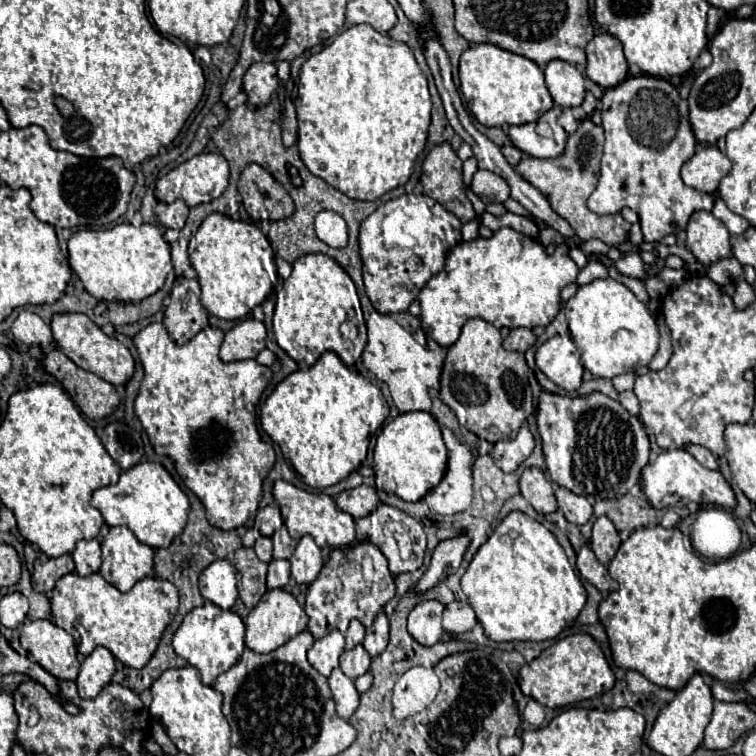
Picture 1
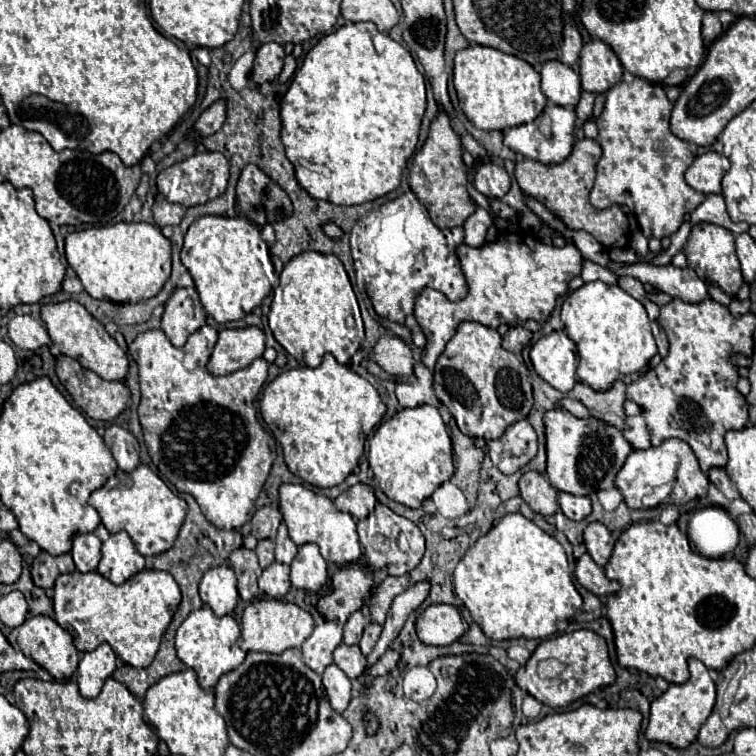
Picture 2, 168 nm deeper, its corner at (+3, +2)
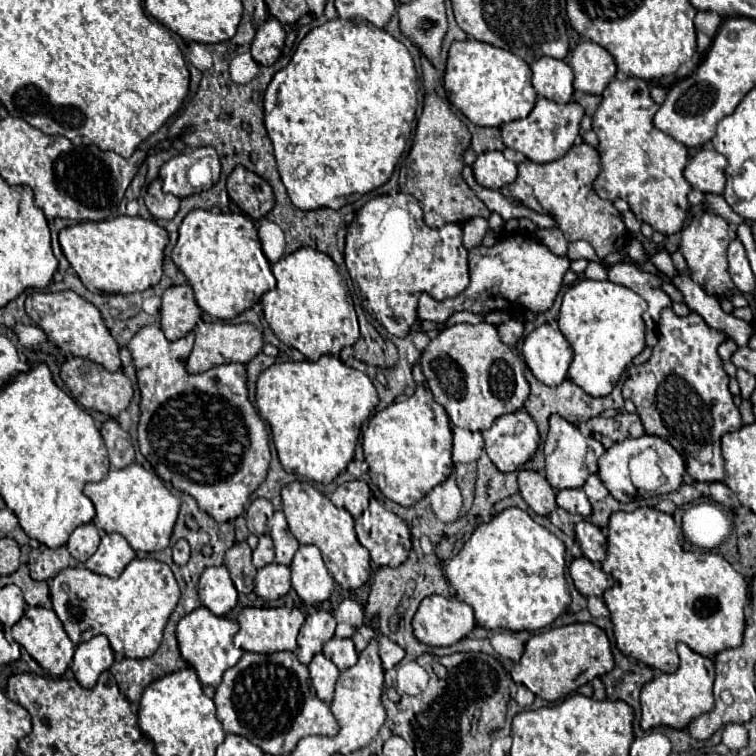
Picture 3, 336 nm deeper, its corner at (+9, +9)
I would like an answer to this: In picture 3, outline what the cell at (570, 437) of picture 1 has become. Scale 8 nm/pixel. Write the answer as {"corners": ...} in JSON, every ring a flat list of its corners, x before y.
{"corners":[[551,415,549,421,549,433,545,439,545,473,547,481,553,489,573,489,583,487,589,475,597,473,597,459,605,453,605,445,593,437,583,435,575,425,571,425,567,419,559,415]]}

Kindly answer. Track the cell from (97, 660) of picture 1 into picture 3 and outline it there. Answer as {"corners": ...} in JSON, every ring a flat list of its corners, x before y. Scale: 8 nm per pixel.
{"corners":[[95,635,93,639,81,643,75,649,75,657,71,661,71,671,79,685,93,687,97,677,113,665,113,649,103,635]]}

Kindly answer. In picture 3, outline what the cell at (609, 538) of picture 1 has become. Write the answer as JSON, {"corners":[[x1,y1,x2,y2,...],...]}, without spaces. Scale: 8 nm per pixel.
{"corners":[[579,521,575,525,575,539,583,551,583,555,593,561,601,563,607,553,607,539,601,533,601,529,589,521]]}

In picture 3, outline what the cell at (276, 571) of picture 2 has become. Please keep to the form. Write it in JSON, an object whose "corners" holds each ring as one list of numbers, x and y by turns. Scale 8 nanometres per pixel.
{"corners":[[271,563,257,571,255,575,255,591,259,597,271,601,283,597,291,589,291,573,287,565]]}

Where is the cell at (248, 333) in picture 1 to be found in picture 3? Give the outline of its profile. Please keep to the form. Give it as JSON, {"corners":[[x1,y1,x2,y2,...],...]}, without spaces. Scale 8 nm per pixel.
{"corners":[[221,321,201,323,195,327,195,335,197,335,195,345,187,359,189,373,203,373,203,371,207,371,215,365,223,365,223,363,249,363,263,347,263,337,251,323,239,323,239,325,221,323]]}

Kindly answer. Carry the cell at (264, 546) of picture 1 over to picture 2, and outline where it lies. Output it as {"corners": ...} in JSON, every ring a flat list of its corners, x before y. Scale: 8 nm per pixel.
{"corners":[[259,540,259,542,257,542,255,552,257,552,257,558,259,558,259,566,261,566,261,568,267,568,269,564,275,562,273,550,275,550,273,540]]}

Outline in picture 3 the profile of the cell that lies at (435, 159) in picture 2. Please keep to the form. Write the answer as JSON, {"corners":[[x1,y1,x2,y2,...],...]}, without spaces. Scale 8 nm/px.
{"corners":[[421,57,421,69,423,69,425,101,423,101,423,113,417,121,417,131,411,151,407,155,407,161,403,161,401,165,399,173,401,191,413,195,419,201,425,223,429,227,443,227,445,223,465,223,467,219,473,219,477,215,489,217,489,209,485,207,485,203,467,187,467,183,461,177,463,153,471,143,471,135,465,123,451,111,449,103,445,103,437,95,435,89,439,85,439,75,427,57]]}

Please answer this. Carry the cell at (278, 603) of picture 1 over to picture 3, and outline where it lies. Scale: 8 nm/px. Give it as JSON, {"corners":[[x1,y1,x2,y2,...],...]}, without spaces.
{"corners":[[243,607,237,623,239,633,235,635,235,645,243,651,253,653,275,653,275,651,295,651,297,633,305,621,305,615,297,607]]}

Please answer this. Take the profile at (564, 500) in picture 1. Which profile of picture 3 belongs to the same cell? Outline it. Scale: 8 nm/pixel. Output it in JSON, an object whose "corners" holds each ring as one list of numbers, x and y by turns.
{"corners":[[561,489,557,491,557,505,563,507,569,513,579,513,583,517,589,517,589,501,583,489]]}

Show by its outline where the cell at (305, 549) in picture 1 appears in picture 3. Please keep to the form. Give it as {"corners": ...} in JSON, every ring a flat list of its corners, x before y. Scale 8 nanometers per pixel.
{"corners":[[301,545,289,567,291,567,293,589,305,603,315,605,329,599,335,581,321,559,319,547]]}

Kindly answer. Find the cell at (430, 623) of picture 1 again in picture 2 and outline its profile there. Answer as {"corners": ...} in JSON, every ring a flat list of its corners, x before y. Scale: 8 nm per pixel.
{"corners":[[433,604,417,618,415,630,423,644,449,646,469,630,469,624,455,606]]}

